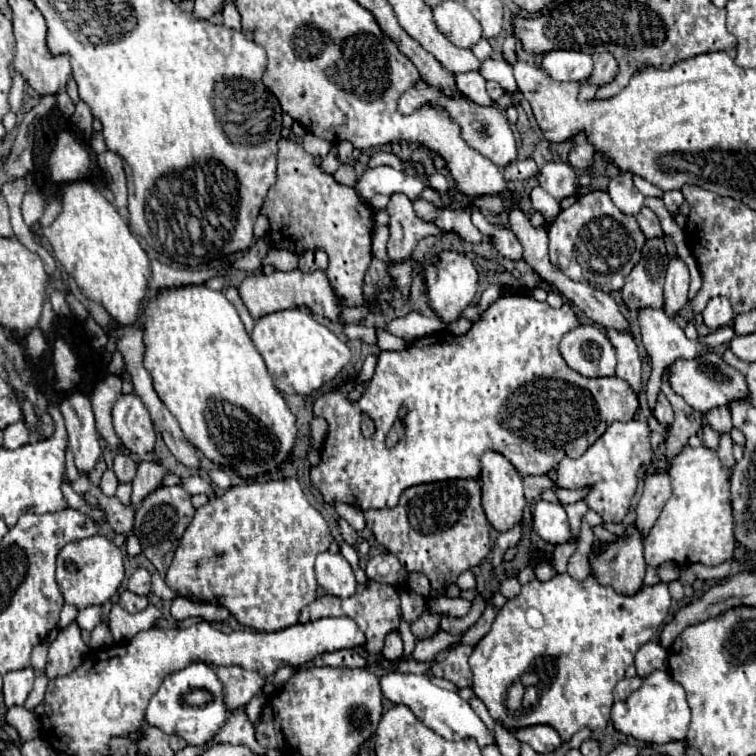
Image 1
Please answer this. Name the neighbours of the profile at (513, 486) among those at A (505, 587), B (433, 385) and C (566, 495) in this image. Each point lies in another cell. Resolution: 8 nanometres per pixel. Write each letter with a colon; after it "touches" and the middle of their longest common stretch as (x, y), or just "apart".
A: apart
B: touches (501, 454)
C: apart

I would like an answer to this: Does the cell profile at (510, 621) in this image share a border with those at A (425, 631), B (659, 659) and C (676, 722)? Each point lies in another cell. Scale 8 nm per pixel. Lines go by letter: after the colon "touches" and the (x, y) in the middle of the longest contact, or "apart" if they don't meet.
A: apart
B: touches (639, 648)
C: touches (610, 710)

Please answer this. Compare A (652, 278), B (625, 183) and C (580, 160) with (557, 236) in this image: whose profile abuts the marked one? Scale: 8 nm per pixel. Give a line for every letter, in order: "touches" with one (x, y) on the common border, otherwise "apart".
A: touches (635, 265)
B: touches (617, 206)
C: apart

